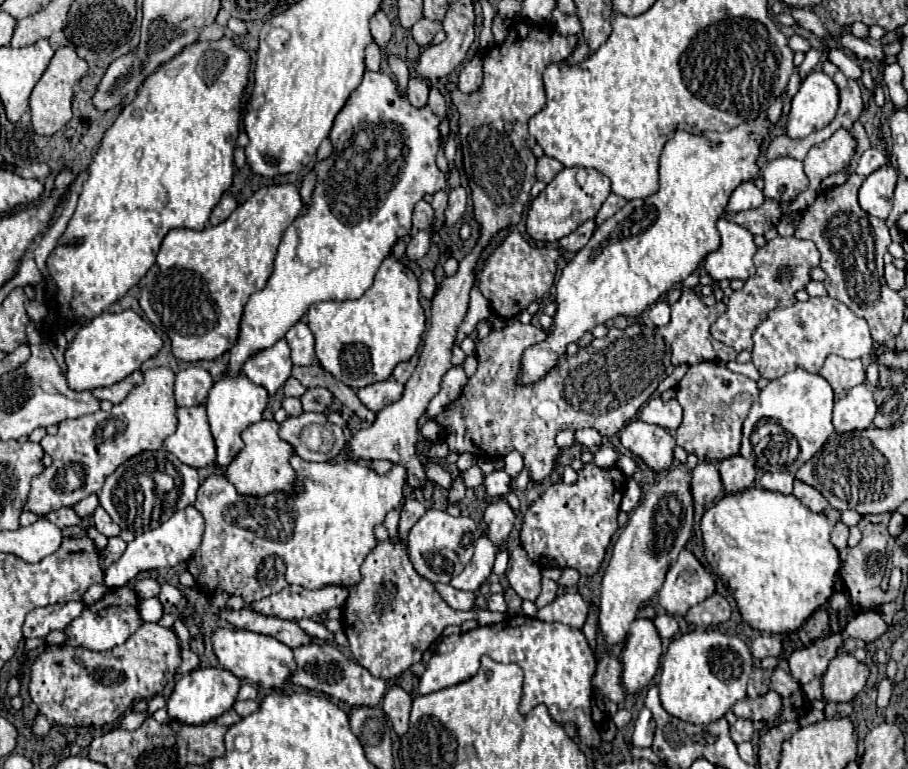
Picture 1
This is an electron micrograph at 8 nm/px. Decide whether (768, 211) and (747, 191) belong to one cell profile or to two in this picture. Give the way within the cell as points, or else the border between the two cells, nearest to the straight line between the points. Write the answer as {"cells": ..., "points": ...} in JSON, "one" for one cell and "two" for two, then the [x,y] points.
{"cells":"two","points":[[726,213],[737,213],[738,211],[756,209],[756,207],[760,207],[760,205],[762,205],[762,203],[764,203],[765,200]]}

